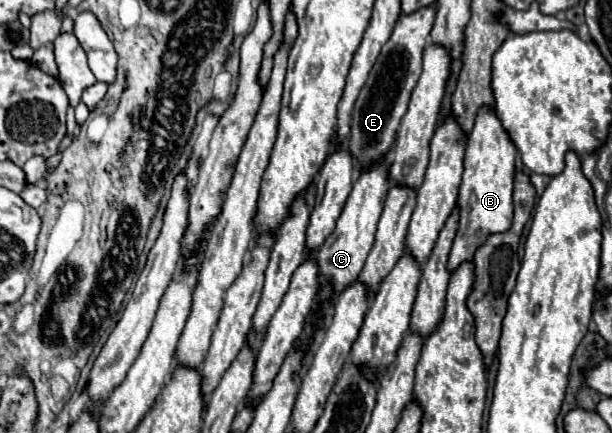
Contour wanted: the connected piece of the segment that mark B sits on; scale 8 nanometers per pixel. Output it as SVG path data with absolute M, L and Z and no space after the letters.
M481 106L475 126L467 138L465 150L465 172L459 188L459 230L449 254L449 270L453 272L461 262L471 260L475 246L485 242L487 234L509 230L513 218L513 176L515 176L515 154L517 148L503 128L497 112L491 106Z

